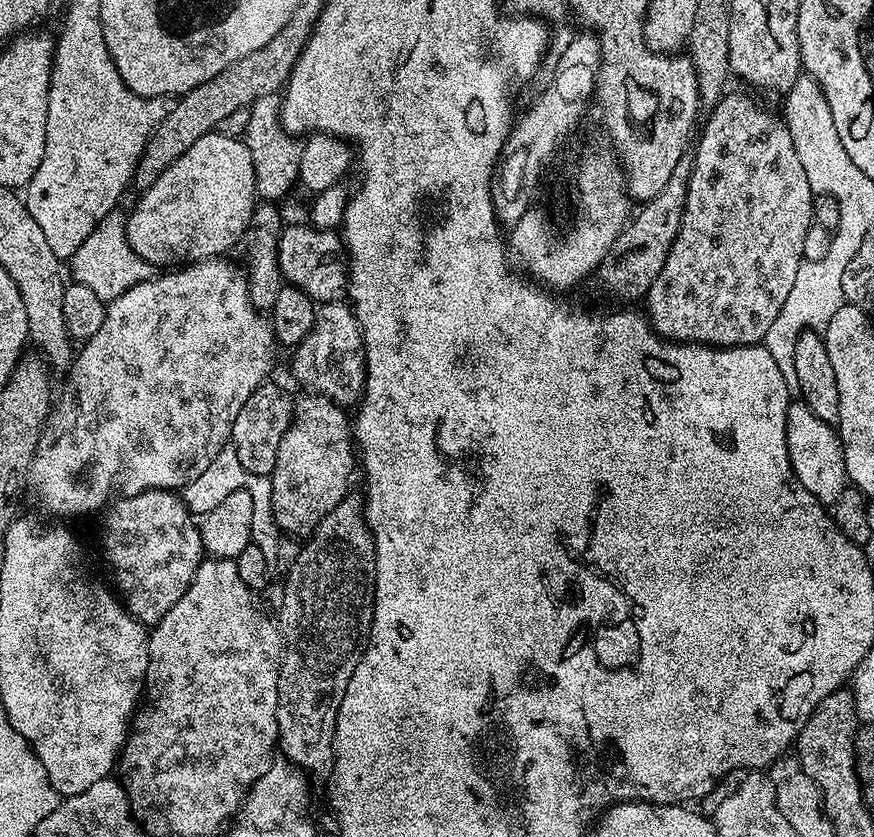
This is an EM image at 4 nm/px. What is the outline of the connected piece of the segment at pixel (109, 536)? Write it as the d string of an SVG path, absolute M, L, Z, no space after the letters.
M149 488L136 497L122 497L107 509L107 514L104 552L112 567L111 583L134 619L145 626L155 626L170 606L186 594L200 561L205 559L197 521L175 491L162 488Z

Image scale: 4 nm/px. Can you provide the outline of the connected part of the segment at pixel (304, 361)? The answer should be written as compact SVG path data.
M340 300L321 303L316 321L292 356L292 372L298 383L309 393L324 396L341 406L359 405L364 398L364 339L360 323L351 307Z

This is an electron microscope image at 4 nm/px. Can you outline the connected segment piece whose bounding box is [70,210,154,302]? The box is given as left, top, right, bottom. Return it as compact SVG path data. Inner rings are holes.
M113 210L106 214L70 259L71 279L82 286L90 286L90 290L94 290L98 298L105 302L118 299L138 282L151 280L154 275L153 265L134 254L126 234L127 225L128 217L123 211L120 213L120 210Z

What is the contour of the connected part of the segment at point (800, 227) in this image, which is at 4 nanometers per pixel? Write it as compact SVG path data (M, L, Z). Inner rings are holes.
M725 94L716 107L707 113L708 121L703 121L702 131L694 144L694 155L692 156L692 178L693 181L700 180L700 188L693 187L686 194L686 206L684 216L680 219L680 232L672 243L670 254L654 282L650 286L646 297L648 303L647 319L652 329L668 342L687 342L701 346L715 346L718 348L738 348L741 346L756 346L763 341L766 330L774 318L778 318L778 310L786 302L790 289L794 287L794 274L803 265L805 259L802 254L802 242L806 242L806 230L810 230L813 224L812 204L814 193L810 182L806 182L806 170L802 170L802 162L798 162L798 154L794 150L794 142L790 138L790 130L781 119L763 112L748 96L732 96Z

